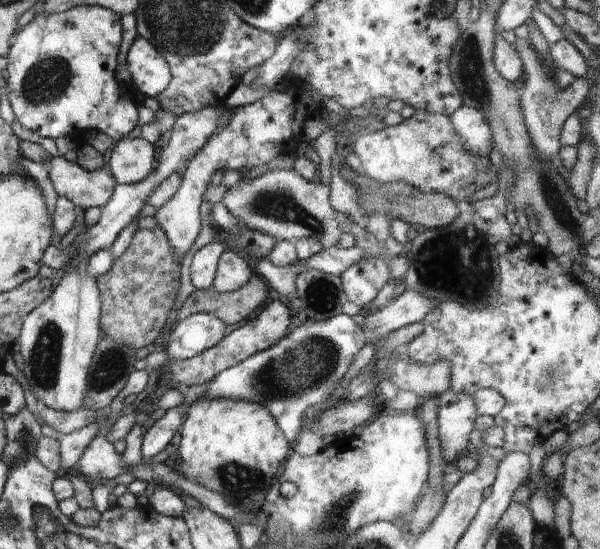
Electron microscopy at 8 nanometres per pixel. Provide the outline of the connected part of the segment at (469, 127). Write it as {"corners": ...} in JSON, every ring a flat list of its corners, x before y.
{"corners":[[463,103,449,118,454,129,464,140,466,149,489,158,494,142,485,115,482,115,478,108]]}

